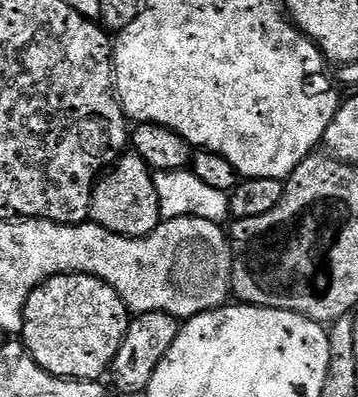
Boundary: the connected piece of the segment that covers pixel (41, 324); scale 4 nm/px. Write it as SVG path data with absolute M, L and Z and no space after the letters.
M54 274L36 288L23 309L23 332L21 341L27 351L53 376L80 378L81 380L102 379L111 369L111 362L117 356L125 340L131 318L126 304L117 296L115 289L107 282L91 274Z

